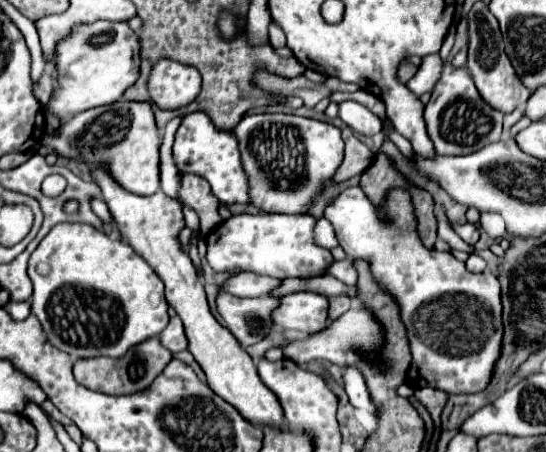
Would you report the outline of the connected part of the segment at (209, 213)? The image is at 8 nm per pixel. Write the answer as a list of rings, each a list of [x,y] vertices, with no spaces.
[[[183,175],[179,195],[191,209],[197,211],[197,215],[201,219],[201,233],[203,235],[207,235],[209,231],[213,231],[217,225],[223,223],[221,215],[217,213],[219,201],[217,201],[217,197],[213,197],[209,183],[201,181],[201,177]]]

